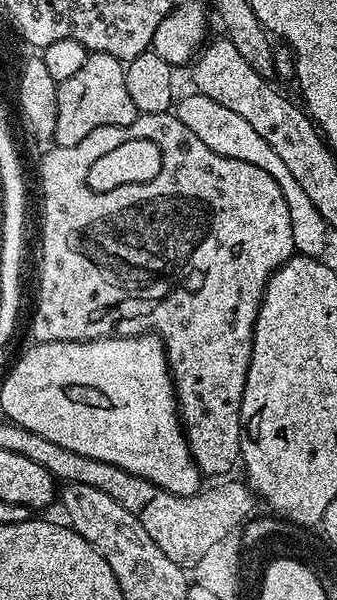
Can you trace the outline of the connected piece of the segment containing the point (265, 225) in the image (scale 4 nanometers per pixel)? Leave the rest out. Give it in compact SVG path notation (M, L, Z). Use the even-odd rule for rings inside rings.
M162 111L162 112L161 112L161 113L157 113L157 114L156 114L156 115L144 115L144 114L140 114L140 115L139 115L139 116L138 116L138 117L137 117L137 118L135 118L135 120L134 120L134 121L132 121L132 122L131 122L131 123L130 123L130 124L129 124L129 125L105 125L105 126L104 126L104 127L102 127L102 128L101 128L101 129L93 129L93 133L89 133L89 137L85 137L85 138L84 138L84 139L83 139L83 140L81 140L81 141L77 141L77 145L69 145L69 146L68 146L68 147L57 147L57 146L52 146L52 147L51 147L51 148L50 148L50 150L51 150L51 151L47 151L47 152L45 152L45 153L44 153L44 155L43 155L43 160L41 160L41 161L40 161L40 163L39 163L39 187L40 187L40 189L41 189L41 190L43 190L43 260L41 260L41 261L40 261L40 263L39 263L39 300L37 300L37 301L36 301L36 303L35 303L35 316L33 316L33 317L32 317L32 319L31 319L31 335L32 335L32 337L33 337L33 338L32 338L32 340L34 340L34 342L35 342L35 343L76 343L76 342L77 342L77 341L85 341L85 340L87 340L87 339L106 339L106 338L108 338L108 337L122 337L122 336L125 336L125 335L145 335L145 334L148 334L148 333L154 333L154 334L156 334L156 335L158 335L158 336L159 336L159 338L160 338L160 339L162 339L162 341L163 341L163 351L164 351L164 352L165 352L165 354L166 354L166 355L167 355L167 370L168 370L168 371L170 371L170 372L171 372L171 381L172 381L172 383L174 383L174 384L175 384L175 399L176 399L176 401L177 401L177 402L179 402L179 418L180 418L180 419L182 419L182 420L183 420L183 429L184 429L184 431L186 431L186 432L187 432L187 443L188 443L188 444L189 444L189 445L190 445L190 447L191 447L191 455L192 455L192 456L194 456L194 458L195 458L195 461L196 461L196 463L198 463L198 464L199 464L199 470L200 470L200 472L202 472L202 474L203 474L203 475L204 475L204 476L207 476L207 475L219 475L219 476L215 476L215 477L227 477L227 476L230 476L230 475L231 475L231 474L232 474L232 472L234 472L234 471L231 471L231 470L233 470L233 469L234 469L234 467L235 467L235 463L236 463L236 467L237 467L237 464L238 464L238 463L239 463L239 462L240 462L240 459L241 459L241 456L240 456L240 454L239 454L239 450L240 450L240 449L241 449L241 441L242 441L242 440L243 440L243 436L244 436L244 434L243 434L243 423L242 423L242 422L241 422L241 421L240 421L240 420L239 420L239 418L240 418L240 417L241 417L241 401L242 401L242 400L243 400L243 394L244 394L244 393L245 393L245 381L246 381L246 380L247 380L247 374L248 374L248 373L249 373L249 361L250 361L250 360L251 360L251 354L252 354L252 353L253 353L253 341L254 341L254 340L255 340L255 322L256 322L256 321L257 321L257 317L258 317L258 316L259 316L259 310L260 310L260 309L261 309L261 305L262 305L262 304L263 304L263 294L264 294L264 293L265 293L265 289L266 289L266 288L267 288L267 282L268 282L268 281L269 281L269 277L270 277L270 276L271 276L271 274L272 274L272 273L274 273L274 271L276 271L276 270L277 270L277 269L278 269L278 268L279 268L279 267L282 267L282 266L283 266L283 264L284 264L284 263L286 263L286 262L287 262L287 260L288 260L288 259L290 259L290 258L291 258L291 256L292 256L292 255L294 255L294 254L296 254L296 249L295 249L295 246L294 246L294 245L293 245L293 221L289 221L289 205L288 205L288 204L287 204L287 202L286 202L286 201L285 201L285 193L281 193L281 185L277 185L277 181L273 181L273 177L269 177L269 173L265 173L265 169L257 169L257 165L249 165L249 161L241 161L241 160L240 160L240 159L234 159L234 158L233 158L233 157L225 157L225 156L224 156L224 155L222 155L222 154L221 154L221 153L213 153L213 149L209 149L209 145L205 145L205 141L201 141L201 137L197 137L197 133L193 133L193 129L189 129L189 128L188 128L188 127L187 127L187 126L185 126L185 125L184 125L184 123L182 123L182 121L180 121L180 119L179 119L179 116L178 116L178 114L175 114L175 113L168 113L168 112L166 112L166 111Z

